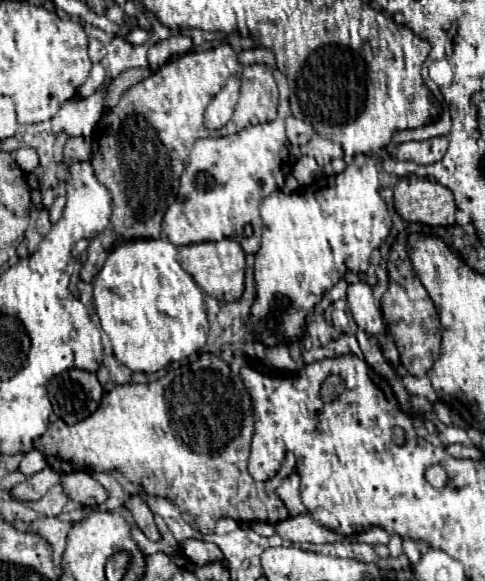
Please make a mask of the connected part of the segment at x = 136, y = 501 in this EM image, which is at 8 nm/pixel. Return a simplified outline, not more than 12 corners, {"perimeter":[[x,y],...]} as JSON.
{"perimeter":[[138,494],[126,500],[136,524],[150,540],[160,540],[152,510]]}

